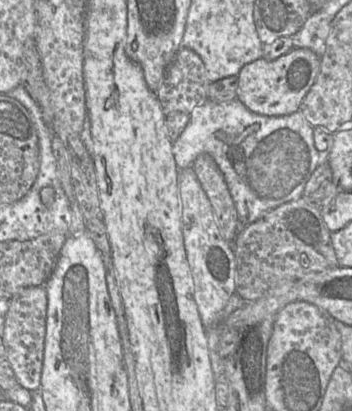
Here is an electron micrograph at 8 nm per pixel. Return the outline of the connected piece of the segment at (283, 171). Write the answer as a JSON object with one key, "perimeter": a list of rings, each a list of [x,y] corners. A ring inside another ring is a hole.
{"perimeter":[[[239,100],[227,101],[216,103],[212,101],[206,101],[203,105],[197,106],[193,109],[193,111],[189,114],[190,119],[187,123],[185,129],[177,138],[177,140],[173,143],[172,153],[175,160],[175,163],[179,170],[191,167],[196,160],[196,158],[201,154],[209,154],[216,162],[220,171],[222,172],[226,184],[228,186],[229,192],[235,204],[235,208],[237,210],[238,219],[241,226],[247,226],[252,224],[263,216],[265,216],[269,211],[274,208],[292,201],[302,198],[303,191],[307,181],[309,180],[312,173],[315,169],[324,161],[324,154],[319,152],[314,145],[314,137],[313,137],[313,127],[308,123],[305,117],[300,113],[300,111],[296,111],[290,115],[285,116],[264,116],[256,114],[250,111],[242,102]]]}

